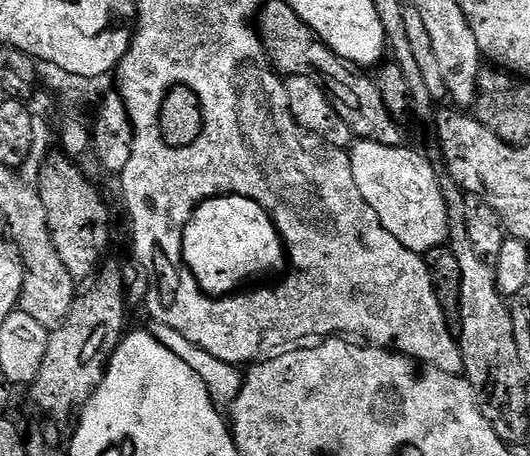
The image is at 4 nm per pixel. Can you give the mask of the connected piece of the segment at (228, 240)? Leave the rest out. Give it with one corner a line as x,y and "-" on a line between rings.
213,196
210,200
203,200
200,205
196,207
196,211
192,213
190,222
184,228
184,259
186,266
194,274
194,278
198,282
198,286
203,292
208,293
209,296
221,297
226,296
232,293
235,293
237,289
241,286
239,284
244,284
247,282
251,276
260,276
263,272
276,272
280,267
285,267
286,264
286,253
284,250
284,241
280,239
278,230
274,226
271,216
268,215
268,212
262,207
258,206
258,202
254,202
250,198
245,196

